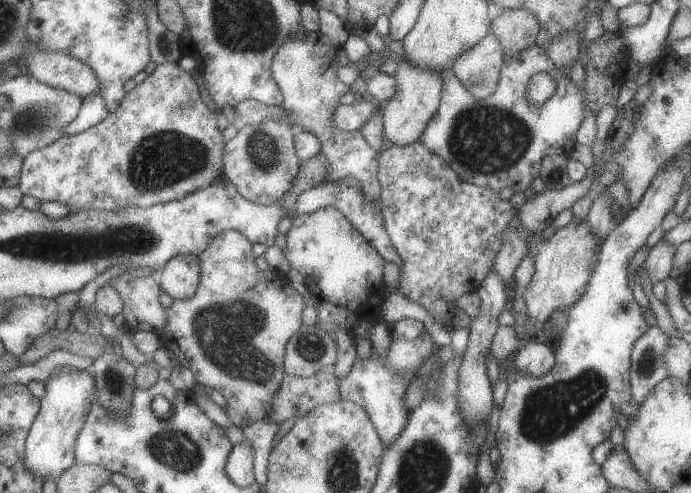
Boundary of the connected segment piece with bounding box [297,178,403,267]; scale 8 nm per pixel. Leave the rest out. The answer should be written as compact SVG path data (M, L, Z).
M347 178L347 180L335 180L335 182L323 183L322 185L316 186L311 190L304 192L297 200L297 212L313 213L323 207L337 207L353 224L366 236L366 239L370 241L379 253L382 253L383 258L386 261L391 261L397 264L399 267L403 266L403 258L399 254L397 248L391 240L389 232L385 226L385 218L383 212L367 200L365 192L361 190L361 182L357 178Z

